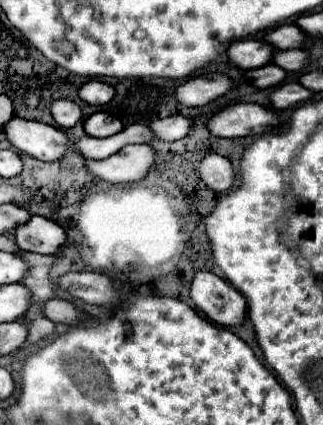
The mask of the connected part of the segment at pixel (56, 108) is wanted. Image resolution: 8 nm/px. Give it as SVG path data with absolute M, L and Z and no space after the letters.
M64 98L54 100L50 106L50 112L52 112L54 122L60 128L72 128L76 122L82 120L82 112L80 112L78 104L72 100L64 100Z

